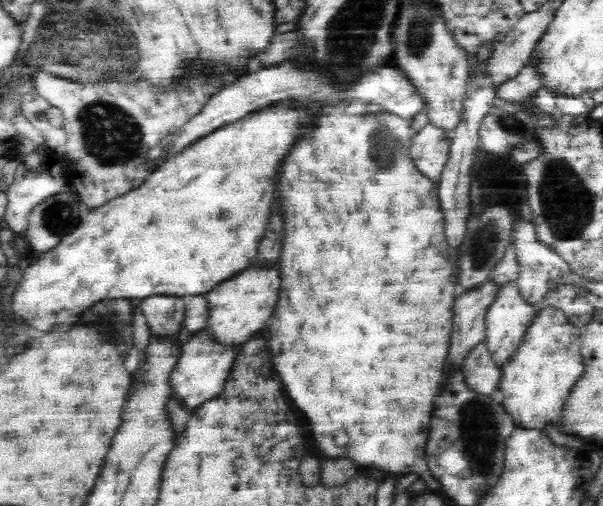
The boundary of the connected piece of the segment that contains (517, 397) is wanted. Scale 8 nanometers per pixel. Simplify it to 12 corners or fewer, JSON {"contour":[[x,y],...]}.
{"contour":[[535,312],[500,365],[502,406],[545,431],[583,371],[580,328]]}

